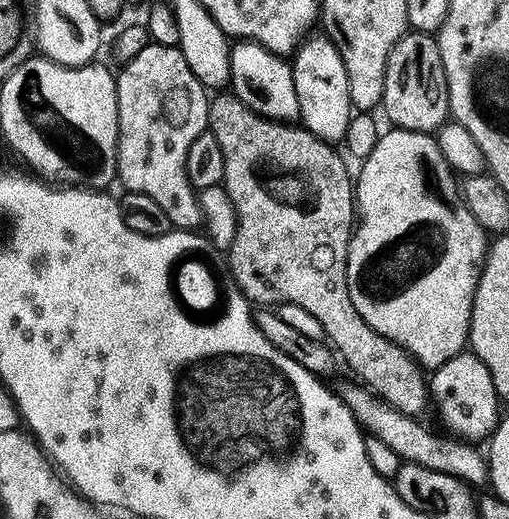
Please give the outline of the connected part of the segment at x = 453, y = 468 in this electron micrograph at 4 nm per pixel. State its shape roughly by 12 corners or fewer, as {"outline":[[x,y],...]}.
{"outline":[[362,384],[338,388],[362,430],[402,462],[490,484],[478,446],[434,435]]}

